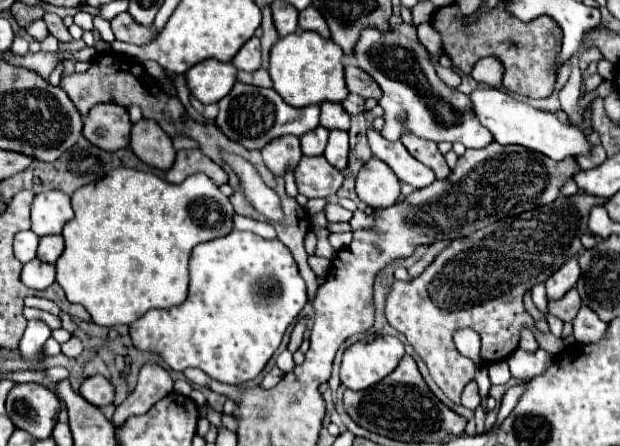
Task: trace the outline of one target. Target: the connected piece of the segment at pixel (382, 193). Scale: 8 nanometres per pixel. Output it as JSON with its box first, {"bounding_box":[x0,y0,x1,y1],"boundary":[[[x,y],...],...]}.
{"bounding_box":[355,157,399,209],"boundary":[[[371,157],[357,175],[355,191],[359,199],[373,209],[391,207],[399,197],[399,179],[391,173],[387,163]]]}

